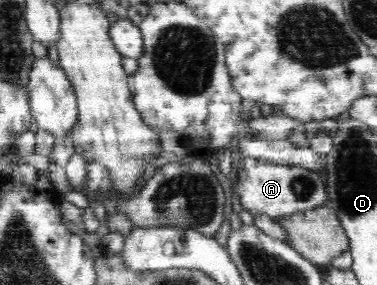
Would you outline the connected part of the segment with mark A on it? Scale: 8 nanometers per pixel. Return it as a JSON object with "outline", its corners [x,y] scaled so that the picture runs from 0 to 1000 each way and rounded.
{"outline":[[[650,551],[642,589],[631,596],[621,667],[637,695],[639,726],[650,726],[668,754],[703,751],[735,772],[859,719],[870,695],[862,646],[857,625],[830,596]]]}

